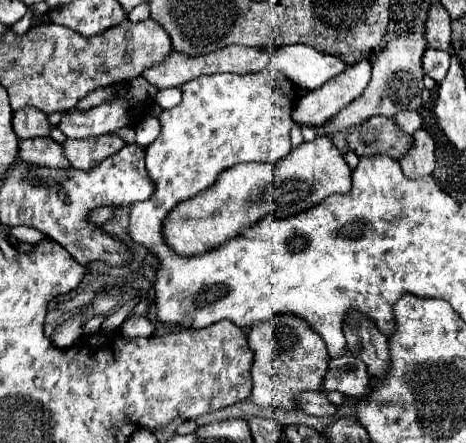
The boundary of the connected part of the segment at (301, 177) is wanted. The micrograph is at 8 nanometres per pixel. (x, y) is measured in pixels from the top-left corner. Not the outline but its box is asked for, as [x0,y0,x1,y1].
[162,135,352,257]

